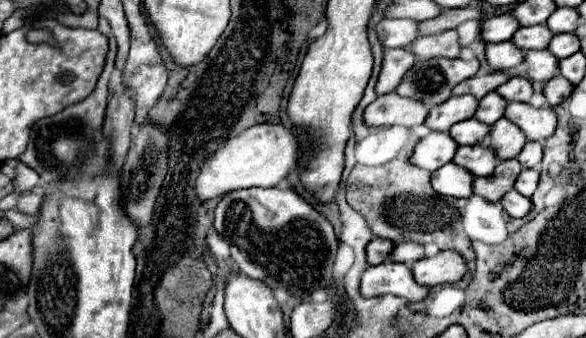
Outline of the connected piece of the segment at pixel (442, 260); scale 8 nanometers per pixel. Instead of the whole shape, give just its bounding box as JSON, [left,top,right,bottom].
[411,250,467,288]

